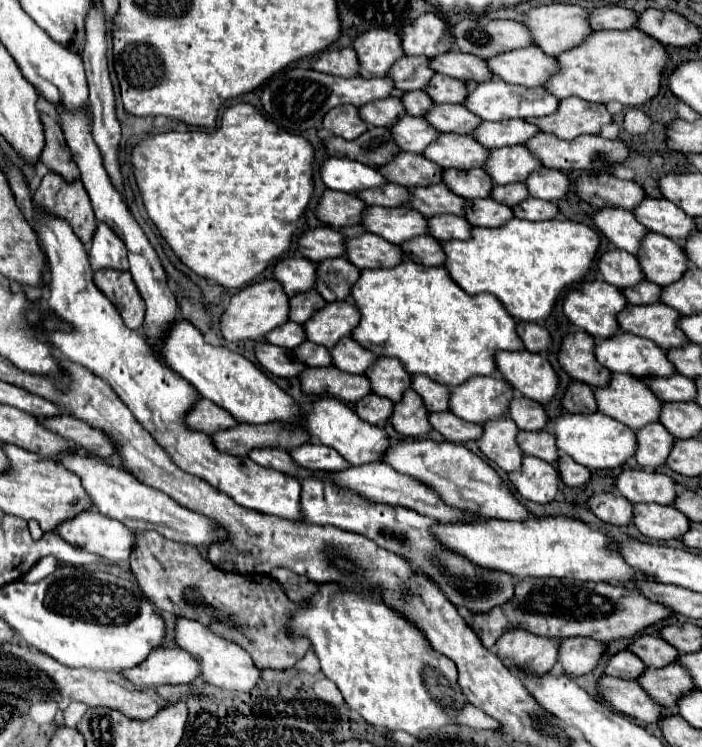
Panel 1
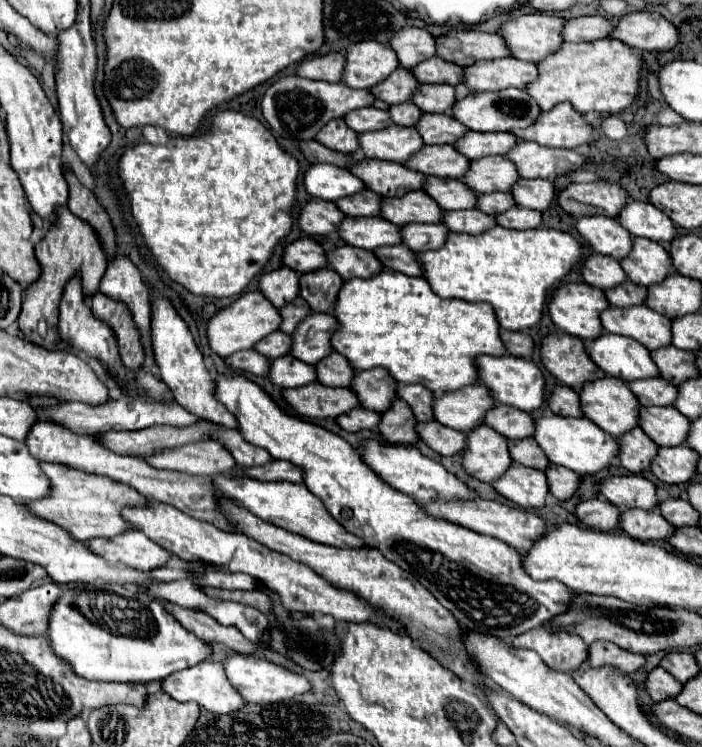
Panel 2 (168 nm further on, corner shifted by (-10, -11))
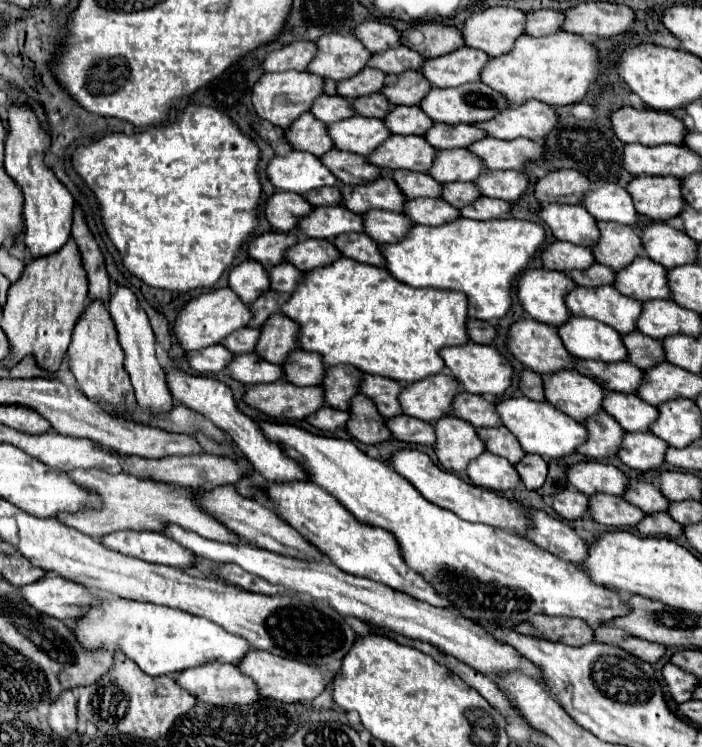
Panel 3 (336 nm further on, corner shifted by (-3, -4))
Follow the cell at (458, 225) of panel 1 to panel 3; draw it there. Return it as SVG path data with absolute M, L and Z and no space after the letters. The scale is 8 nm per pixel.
M372 210L370 214L364 214L364 230L378 244L396 244L398 240L404 240L410 228L414 228L414 222L404 214L386 210Z

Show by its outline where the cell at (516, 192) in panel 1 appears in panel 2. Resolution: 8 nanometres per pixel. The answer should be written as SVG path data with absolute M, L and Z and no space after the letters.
M487 193L487 195L479 195L475 207L487 215L497 215L497 213L507 211L513 205L515 201L509 193Z

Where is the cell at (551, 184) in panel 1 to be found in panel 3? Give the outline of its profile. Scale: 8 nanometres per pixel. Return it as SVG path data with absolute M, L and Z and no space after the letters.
M488 170L488 172L484 172L484 176L480 176L480 180L476 180L476 184L478 184L482 196L514 202L528 190L530 182L528 182L528 176L524 172Z

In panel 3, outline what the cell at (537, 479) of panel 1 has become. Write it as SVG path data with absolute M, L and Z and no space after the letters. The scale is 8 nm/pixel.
M484 452L476 460L472 460L468 464L466 474L472 480L472 484L494 492L514 490L520 484L520 474L516 472L516 468L508 460L492 452Z

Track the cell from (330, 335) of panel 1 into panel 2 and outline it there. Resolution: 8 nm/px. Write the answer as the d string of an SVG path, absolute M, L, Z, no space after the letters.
M313 313L305 317L291 333L289 355L309 365L319 363L319 359L331 353L331 333L335 331L335 325L337 321L333 315Z

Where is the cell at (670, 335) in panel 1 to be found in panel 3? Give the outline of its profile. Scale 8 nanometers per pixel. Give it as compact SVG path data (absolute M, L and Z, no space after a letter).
M576 288L566 296L566 306L574 316L600 320L600 322L612 326L620 334L628 334L628 332L636 330L636 320L640 318L640 310L642 310L642 302L620 294L616 288L596 288L596 290Z

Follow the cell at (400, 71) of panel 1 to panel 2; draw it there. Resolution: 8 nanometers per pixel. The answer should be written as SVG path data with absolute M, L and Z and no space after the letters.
M397 67L387 79L383 79L383 83L377 83L371 89L371 95L375 95L375 99L381 99L389 105L395 105L409 101L415 87L417 87L417 79L411 75L411 71Z

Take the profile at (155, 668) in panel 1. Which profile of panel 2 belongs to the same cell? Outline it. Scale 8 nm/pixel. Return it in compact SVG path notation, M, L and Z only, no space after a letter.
M203 661L195 667L189 667L189 669L183 669L183 671L177 671L173 675L169 675L163 681L163 691L169 693L177 701L195 701L215 715L227 715L227 713L239 711L245 705L239 691L235 691L235 687L229 683L229 679L223 671L223 665L213 663L213 661Z

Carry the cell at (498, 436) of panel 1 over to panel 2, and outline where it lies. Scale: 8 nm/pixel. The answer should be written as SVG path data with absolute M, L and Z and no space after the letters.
M479 425L465 435L463 469L479 481L495 481L511 465L507 439L491 427Z

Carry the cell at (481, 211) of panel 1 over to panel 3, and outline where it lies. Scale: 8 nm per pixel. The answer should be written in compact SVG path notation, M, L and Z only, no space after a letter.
M416 198L408 200L404 214L414 224L426 224L426 226L440 226L448 224L460 218L460 210L452 204L444 204L442 198Z

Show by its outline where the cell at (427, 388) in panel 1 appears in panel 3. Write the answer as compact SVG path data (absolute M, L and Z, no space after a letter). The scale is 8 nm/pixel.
M364 376L360 392L374 400L376 408L380 410L380 414L384 418L392 418L392 416L402 414L400 400L398 400L402 388L404 388L402 382L388 380L384 376Z

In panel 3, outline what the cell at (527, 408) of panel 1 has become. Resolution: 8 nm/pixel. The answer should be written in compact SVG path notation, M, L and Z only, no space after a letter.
M470 392L458 394L458 398L454 400L454 416L468 420L474 428L492 428L502 424L496 412L496 404Z

